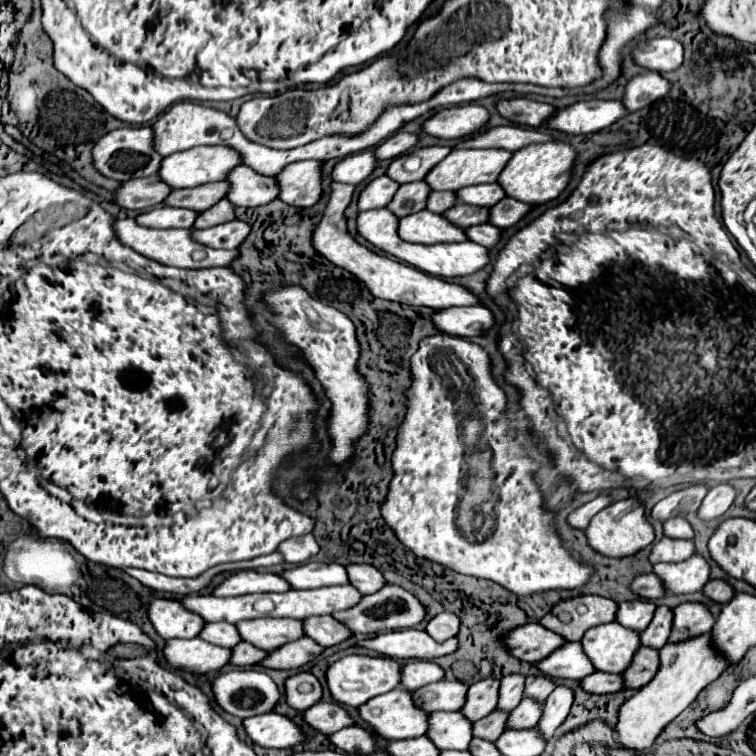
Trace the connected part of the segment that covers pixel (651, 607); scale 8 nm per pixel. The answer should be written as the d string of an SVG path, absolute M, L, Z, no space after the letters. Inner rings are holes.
M642 599L618 603L616 623L620 623L626 629L632 629L632 631L640 633L652 621L654 611L656 611L656 605L650 603L650 601L642 601Z

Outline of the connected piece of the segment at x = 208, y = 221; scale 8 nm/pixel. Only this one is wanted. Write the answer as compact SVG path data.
M222 199L220 203L214 203L214 207L208 207L208 211L198 213L194 227L206 229L206 227L214 227L214 225L220 225L220 223L232 221L232 219L234 219L234 205Z

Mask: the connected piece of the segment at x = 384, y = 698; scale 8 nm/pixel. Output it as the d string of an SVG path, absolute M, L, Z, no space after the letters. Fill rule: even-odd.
M402 687L372 697L358 707L358 713L376 735L388 741L420 737L428 727L428 713L420 711L412 701L412 693L402 691Z

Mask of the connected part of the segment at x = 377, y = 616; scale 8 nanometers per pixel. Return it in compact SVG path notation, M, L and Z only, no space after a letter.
M386 583L380 591L376 591L372 595L364 595L364 599L360 599L360 603L356 603L356 607L350 607L348 611L338 611L334 615L334 619L344 623L352 633L382 633L382 631L414 627L424 619L424 615L426 615L426 611L424 611L422 603L412 593L408 593L400 585Z

